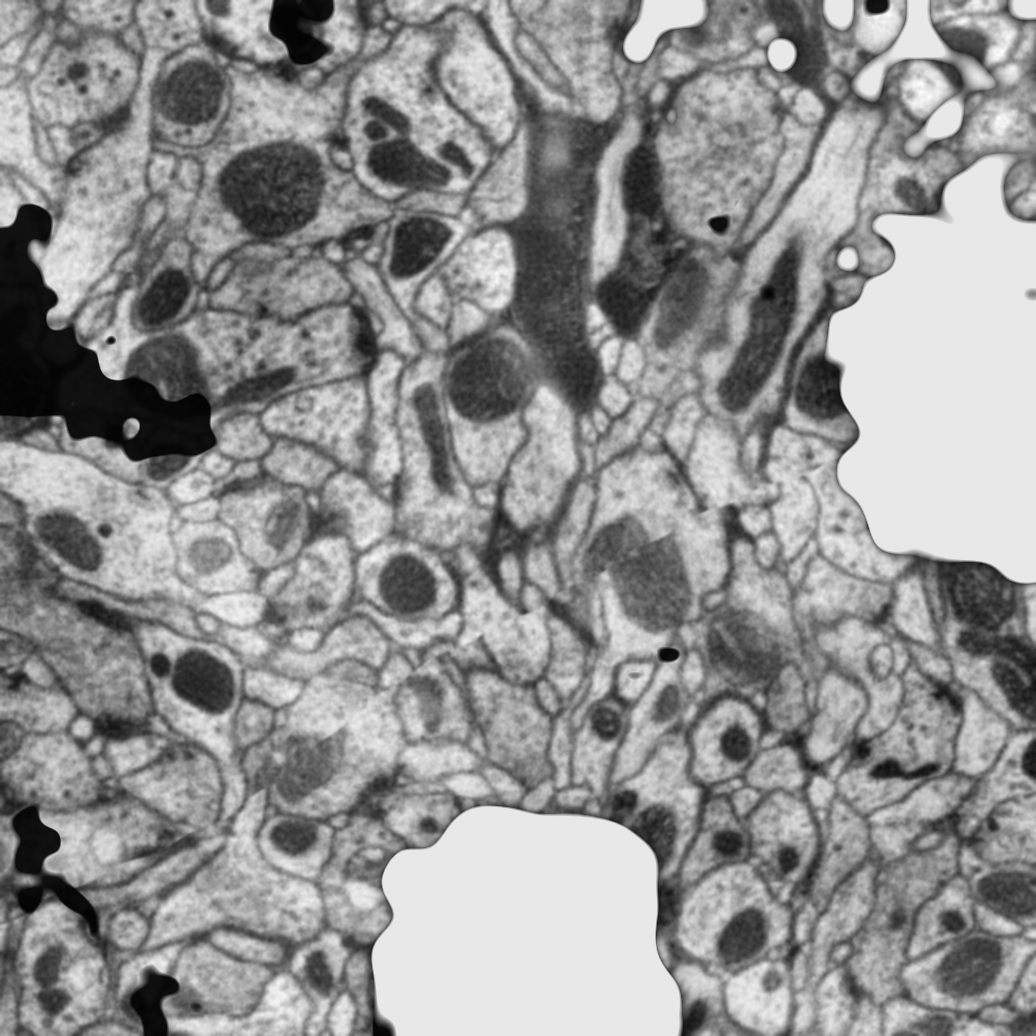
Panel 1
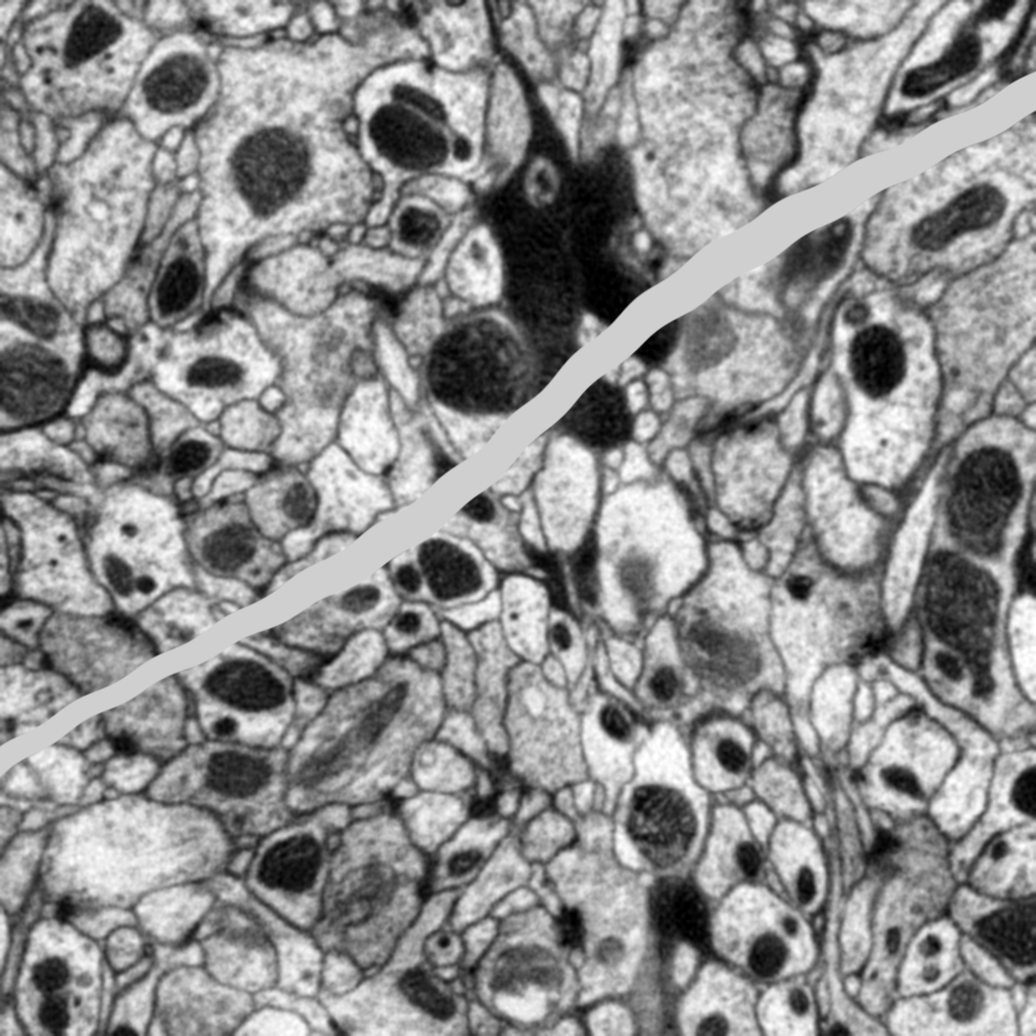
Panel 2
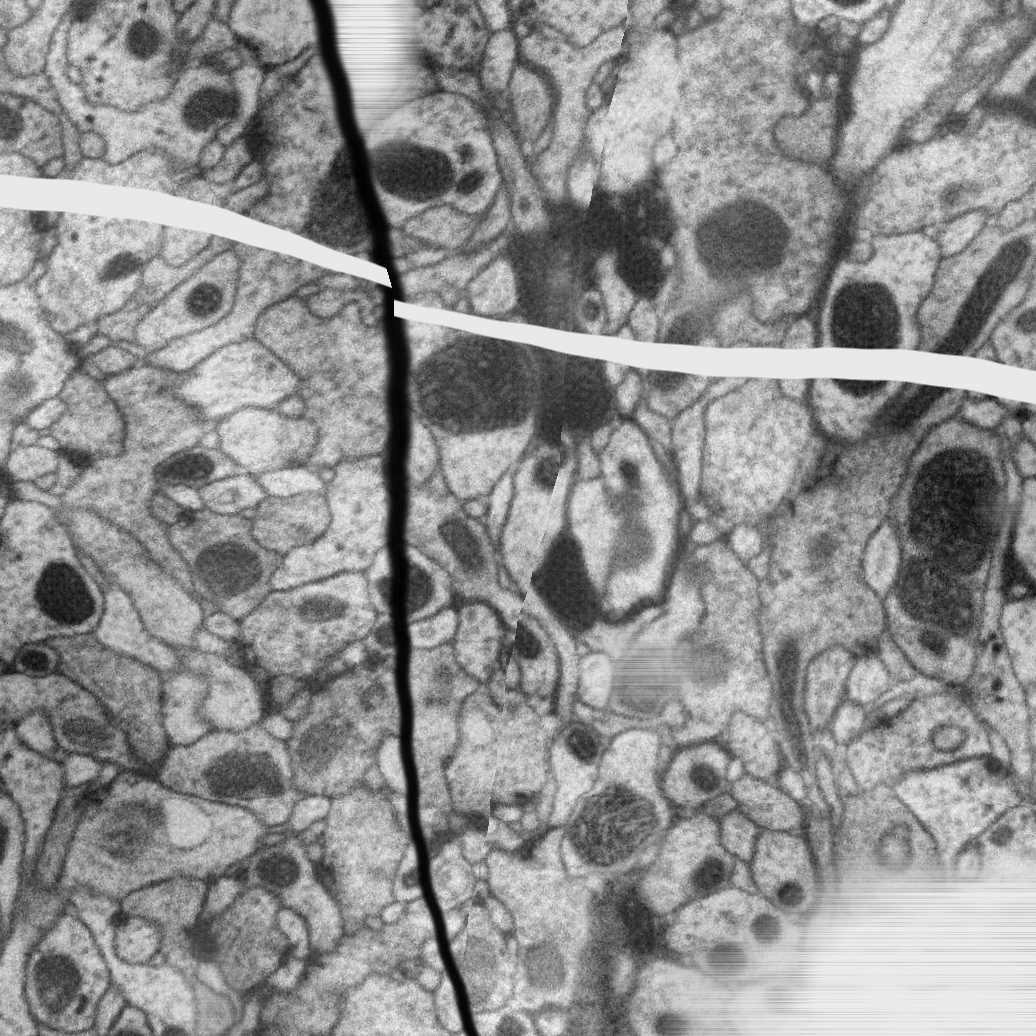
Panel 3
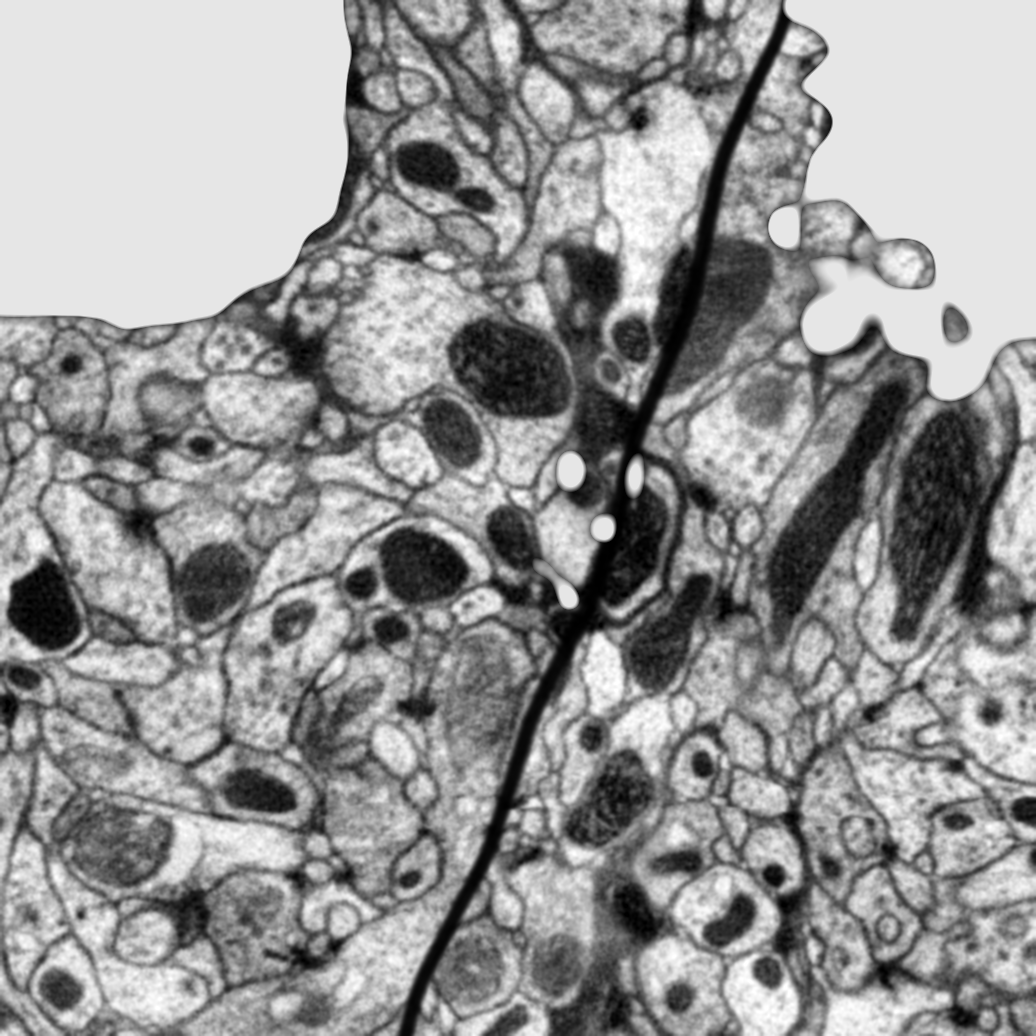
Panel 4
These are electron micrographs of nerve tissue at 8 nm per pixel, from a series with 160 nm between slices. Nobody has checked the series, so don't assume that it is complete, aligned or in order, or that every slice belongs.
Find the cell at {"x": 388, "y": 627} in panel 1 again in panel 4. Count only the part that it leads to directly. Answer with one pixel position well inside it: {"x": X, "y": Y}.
{"x": 485, "y": 603}

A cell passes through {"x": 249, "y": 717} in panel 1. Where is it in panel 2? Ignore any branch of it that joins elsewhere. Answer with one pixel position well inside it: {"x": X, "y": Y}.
{"x": 312, "y": 702}

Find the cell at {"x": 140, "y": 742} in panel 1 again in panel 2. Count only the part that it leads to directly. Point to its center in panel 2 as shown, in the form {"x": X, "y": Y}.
{"x": 130, "y": 772}

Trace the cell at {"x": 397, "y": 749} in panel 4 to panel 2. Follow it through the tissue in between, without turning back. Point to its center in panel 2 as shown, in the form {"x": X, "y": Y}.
{"x": 438, "y": 767}

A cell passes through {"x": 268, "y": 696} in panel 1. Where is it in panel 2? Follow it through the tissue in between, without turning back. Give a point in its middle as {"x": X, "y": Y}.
{"x": 367, "y": 651}

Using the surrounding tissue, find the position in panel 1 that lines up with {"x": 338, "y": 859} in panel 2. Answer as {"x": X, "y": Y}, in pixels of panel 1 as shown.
{"x": 341, "y": 841}

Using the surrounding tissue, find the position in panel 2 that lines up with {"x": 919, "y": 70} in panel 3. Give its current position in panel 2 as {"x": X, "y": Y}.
{"x": 890, "y": 66}

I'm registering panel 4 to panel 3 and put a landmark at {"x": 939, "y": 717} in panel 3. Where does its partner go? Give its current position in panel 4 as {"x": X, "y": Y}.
{"x": 905, "y": 720}

